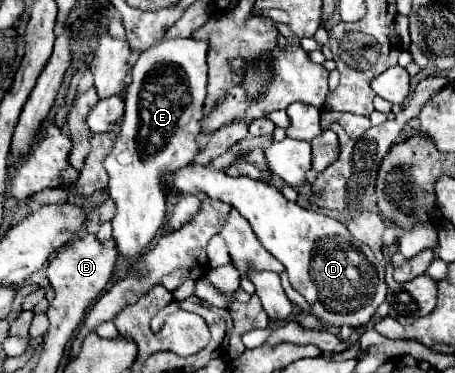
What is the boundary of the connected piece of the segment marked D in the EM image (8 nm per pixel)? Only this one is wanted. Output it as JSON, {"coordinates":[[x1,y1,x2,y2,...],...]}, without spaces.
{"coordinates":[[188,165,168,175,168,183,172,191,202,191,238,209,250,221,262,247,286,267,292,287,310,303,312,313,324,327,364,327,374,317,378,305,386,301,384,265,372,255,370,247,356,241,340,221,288,201,270,183,250,177,228,177,224,169,212,165]]}

